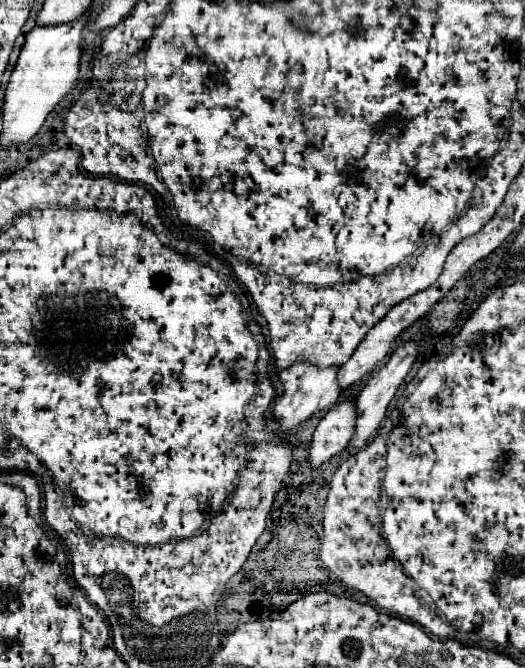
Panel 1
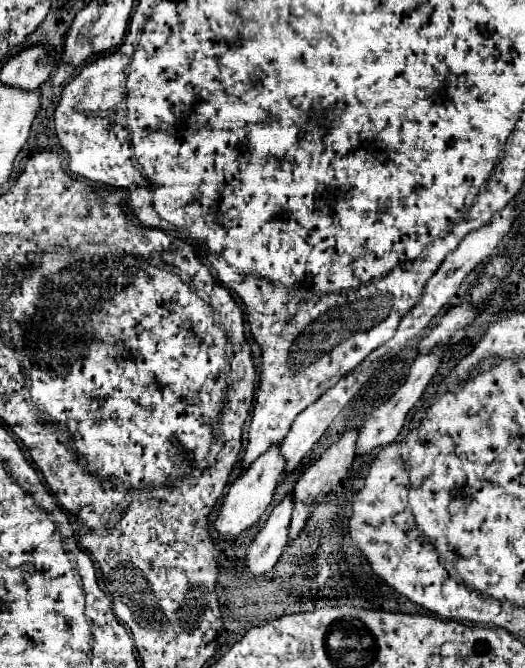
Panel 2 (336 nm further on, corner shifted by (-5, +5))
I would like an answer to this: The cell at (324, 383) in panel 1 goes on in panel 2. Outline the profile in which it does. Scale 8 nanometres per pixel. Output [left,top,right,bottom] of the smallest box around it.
[216,445,284,537]

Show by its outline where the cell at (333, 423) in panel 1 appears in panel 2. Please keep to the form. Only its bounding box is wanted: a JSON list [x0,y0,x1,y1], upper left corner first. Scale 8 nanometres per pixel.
[246,493,294,575]

